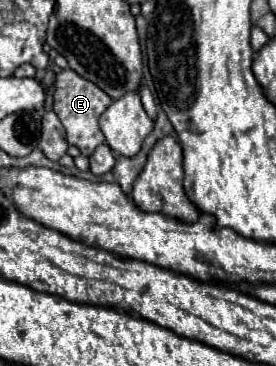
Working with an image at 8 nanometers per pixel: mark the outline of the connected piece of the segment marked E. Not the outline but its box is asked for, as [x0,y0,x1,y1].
[53,69,111,157]

